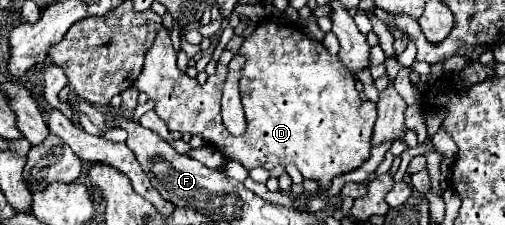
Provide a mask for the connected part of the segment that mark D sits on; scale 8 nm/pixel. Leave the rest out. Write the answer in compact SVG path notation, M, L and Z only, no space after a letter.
M264 21L254 29L252 35L248 35L248 45L242 45L238 53L242 53L242 49L246 65L242 69L240 95L246 115L246 131L240 137L234 137L226 131L220 115L220 97L228 73L228 63L234 59L234 53L230 51L222 53L216 75L208 77L208 81L200 87L196 79L190 79L176 67L176 51L172 49L170 33L166 29L160 29L154 45L146 53L144 69L134 85L138 87L138 91L144 91L152 101L156 101L154 111L170 131L202 135L202 139L214 145L226 159L238 159L248 171L254 167L264 167L270 171L276 165L294 163L304 179L312 179L320 185L320 189L328 189L336 175L358 169L370 157L376 105L372 101L360 99L354 87L356 77L352 77L352 73L344 73L344 65L340 65L340 61L336 61L336 57L330 55L320 41L310 39L298 27Z

